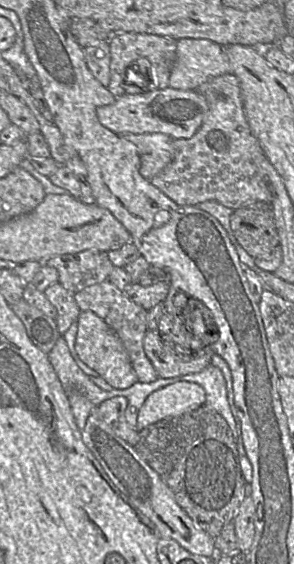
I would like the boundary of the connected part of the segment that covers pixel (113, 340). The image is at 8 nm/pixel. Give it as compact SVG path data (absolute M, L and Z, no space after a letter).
M83 311L77 319L75 351L79 359L100 375L113 389L126 389L138 382L128 353L117 334L92 311Z

